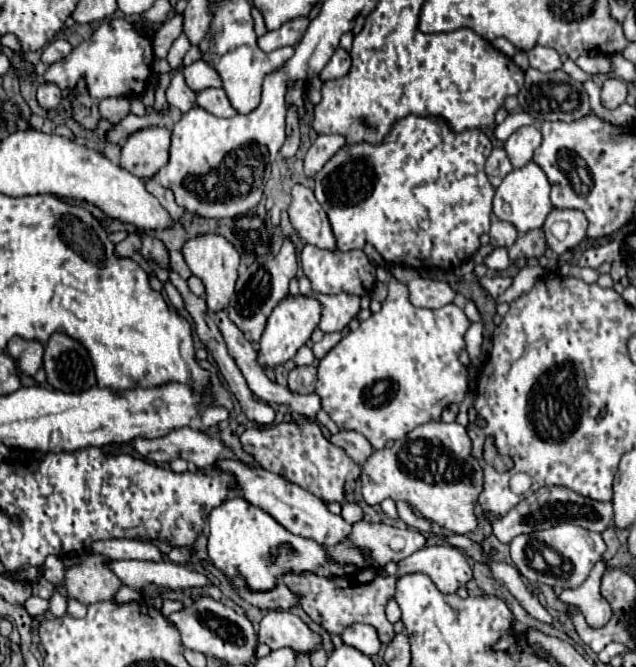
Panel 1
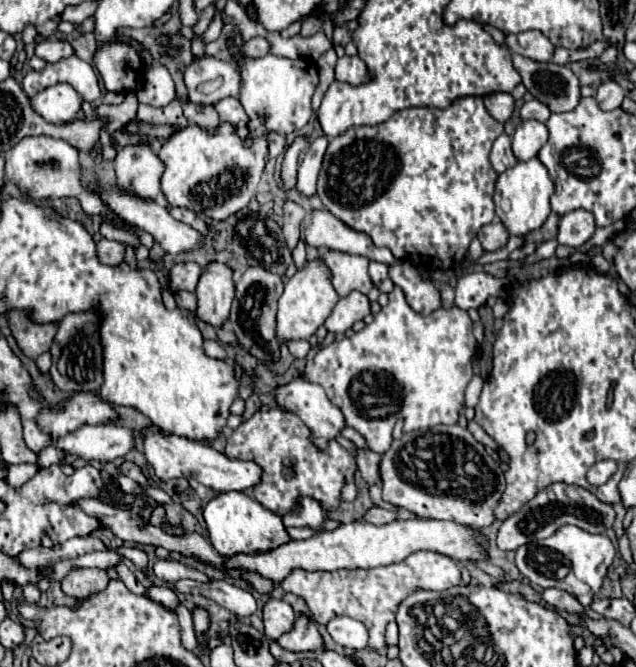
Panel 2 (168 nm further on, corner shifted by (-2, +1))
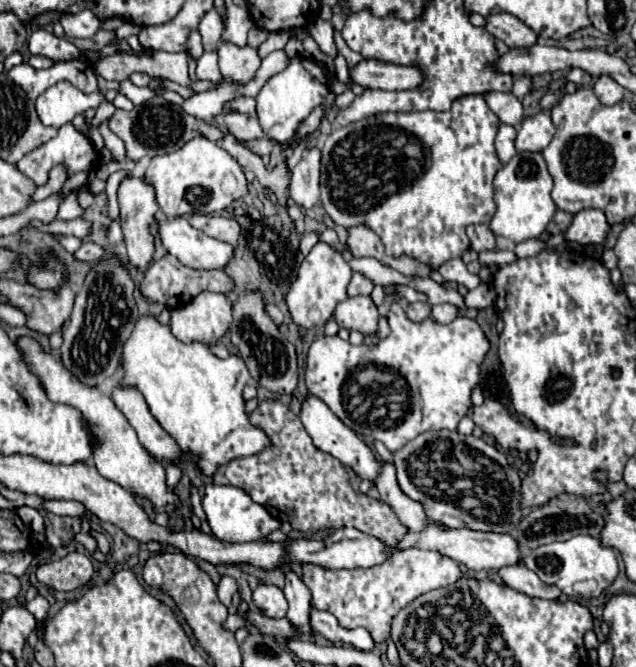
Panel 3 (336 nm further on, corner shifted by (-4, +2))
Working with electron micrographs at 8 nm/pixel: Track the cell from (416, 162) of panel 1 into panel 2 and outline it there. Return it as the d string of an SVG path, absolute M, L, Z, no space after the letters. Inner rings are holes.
M480 96L458 98L456 104L452 104L446 110L440 110L440 108L406 108L406 110L400 110L390 120L386 120L386 122L382 122L378 126L372 126L372 128L354 126L346 134L334 138L328 144L328 150L326 150L326 156L324 156L324 164L322 164L322 170L320 170L320 178L318 178L318 196L320 196L320 200L322 200L322 204L324 204L326 210L330 210L336 218L340 218L352 230L368 234L374 246L386 246L386 248L390 248L392 254L398 260L406 260L406 262L416 264L418 268L424 268L424 270L438 270L438 268L440 270L448 270L452 266L458 268L464 262L466 254L468 254L468 246L470 246L472 238L478 234L478 230L482 226L486 226L486 224L490 224L494 220L492 194L494 194L494 184L496 184L498 174L492 170L488 156L490 156L492 142L502 132L504 132L504 126L500 122L496 122L486 112L484 102L482 102Z

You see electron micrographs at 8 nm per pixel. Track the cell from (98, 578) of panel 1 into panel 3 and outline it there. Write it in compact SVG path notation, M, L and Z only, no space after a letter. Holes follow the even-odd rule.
M68 553L66 557L38 565L36 569L36 579L56 591L74 591L84 587L92 575L92 561L84 553Z

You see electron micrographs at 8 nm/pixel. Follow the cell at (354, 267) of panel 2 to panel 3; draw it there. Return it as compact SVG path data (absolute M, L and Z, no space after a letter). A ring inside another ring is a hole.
M354 273L352 275L352 281L350 281L350 287L348 287L348 295L354 297L354 295L370 295L374 289L372 281L368 281L364 275L360 273Z

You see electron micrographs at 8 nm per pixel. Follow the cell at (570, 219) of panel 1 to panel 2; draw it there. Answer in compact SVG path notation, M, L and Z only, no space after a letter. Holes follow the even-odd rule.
M572 210L560 216L558 244L580 248L594 234L594 216L586 210Z

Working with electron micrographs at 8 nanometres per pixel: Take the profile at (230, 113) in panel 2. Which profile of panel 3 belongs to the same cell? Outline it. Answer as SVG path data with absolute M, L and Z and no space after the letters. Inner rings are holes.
M224 111L224 123L226 123L226 127L228 127L228 131L236 137L236 139L244 139L244 141L248 141L248 139L260 139L260 137L264 137L264 131L260 129L260 123L258 123L258 119L256 117L246 117L246 115L242 115L242 113L228 113L228 111Z

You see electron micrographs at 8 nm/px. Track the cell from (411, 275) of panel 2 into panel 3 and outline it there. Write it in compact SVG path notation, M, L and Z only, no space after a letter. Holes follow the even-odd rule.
M410 303L410 305L404 305L404 309L406 309L406 317L410 321L416 321L416 323L424 321L430 315L430 305L428 303Z

